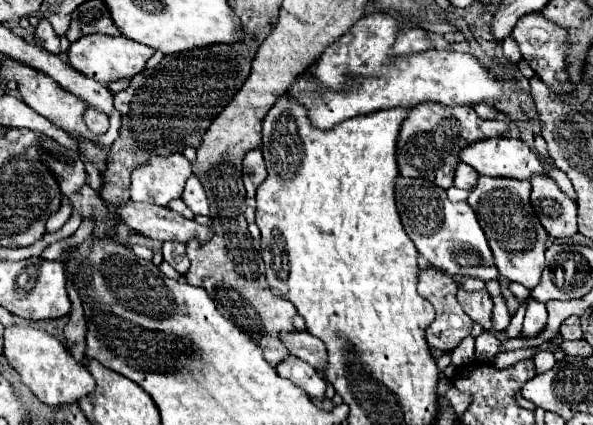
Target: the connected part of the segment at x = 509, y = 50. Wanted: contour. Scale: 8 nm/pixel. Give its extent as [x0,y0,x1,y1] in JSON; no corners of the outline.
[502,38,522,64]

